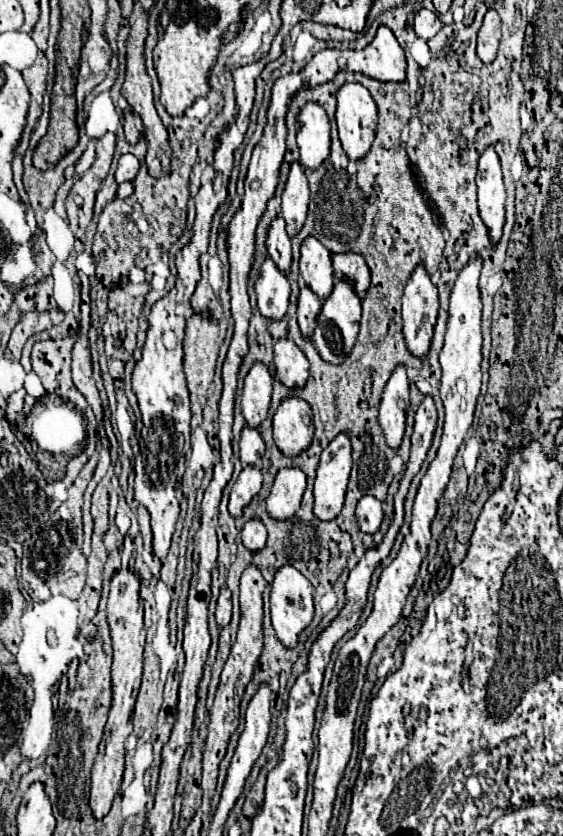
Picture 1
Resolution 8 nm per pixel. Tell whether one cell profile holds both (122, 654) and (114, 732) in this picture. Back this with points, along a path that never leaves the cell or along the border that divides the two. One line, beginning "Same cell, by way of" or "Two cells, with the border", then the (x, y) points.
Same cell, by way of (129, 685), (124, 710)

